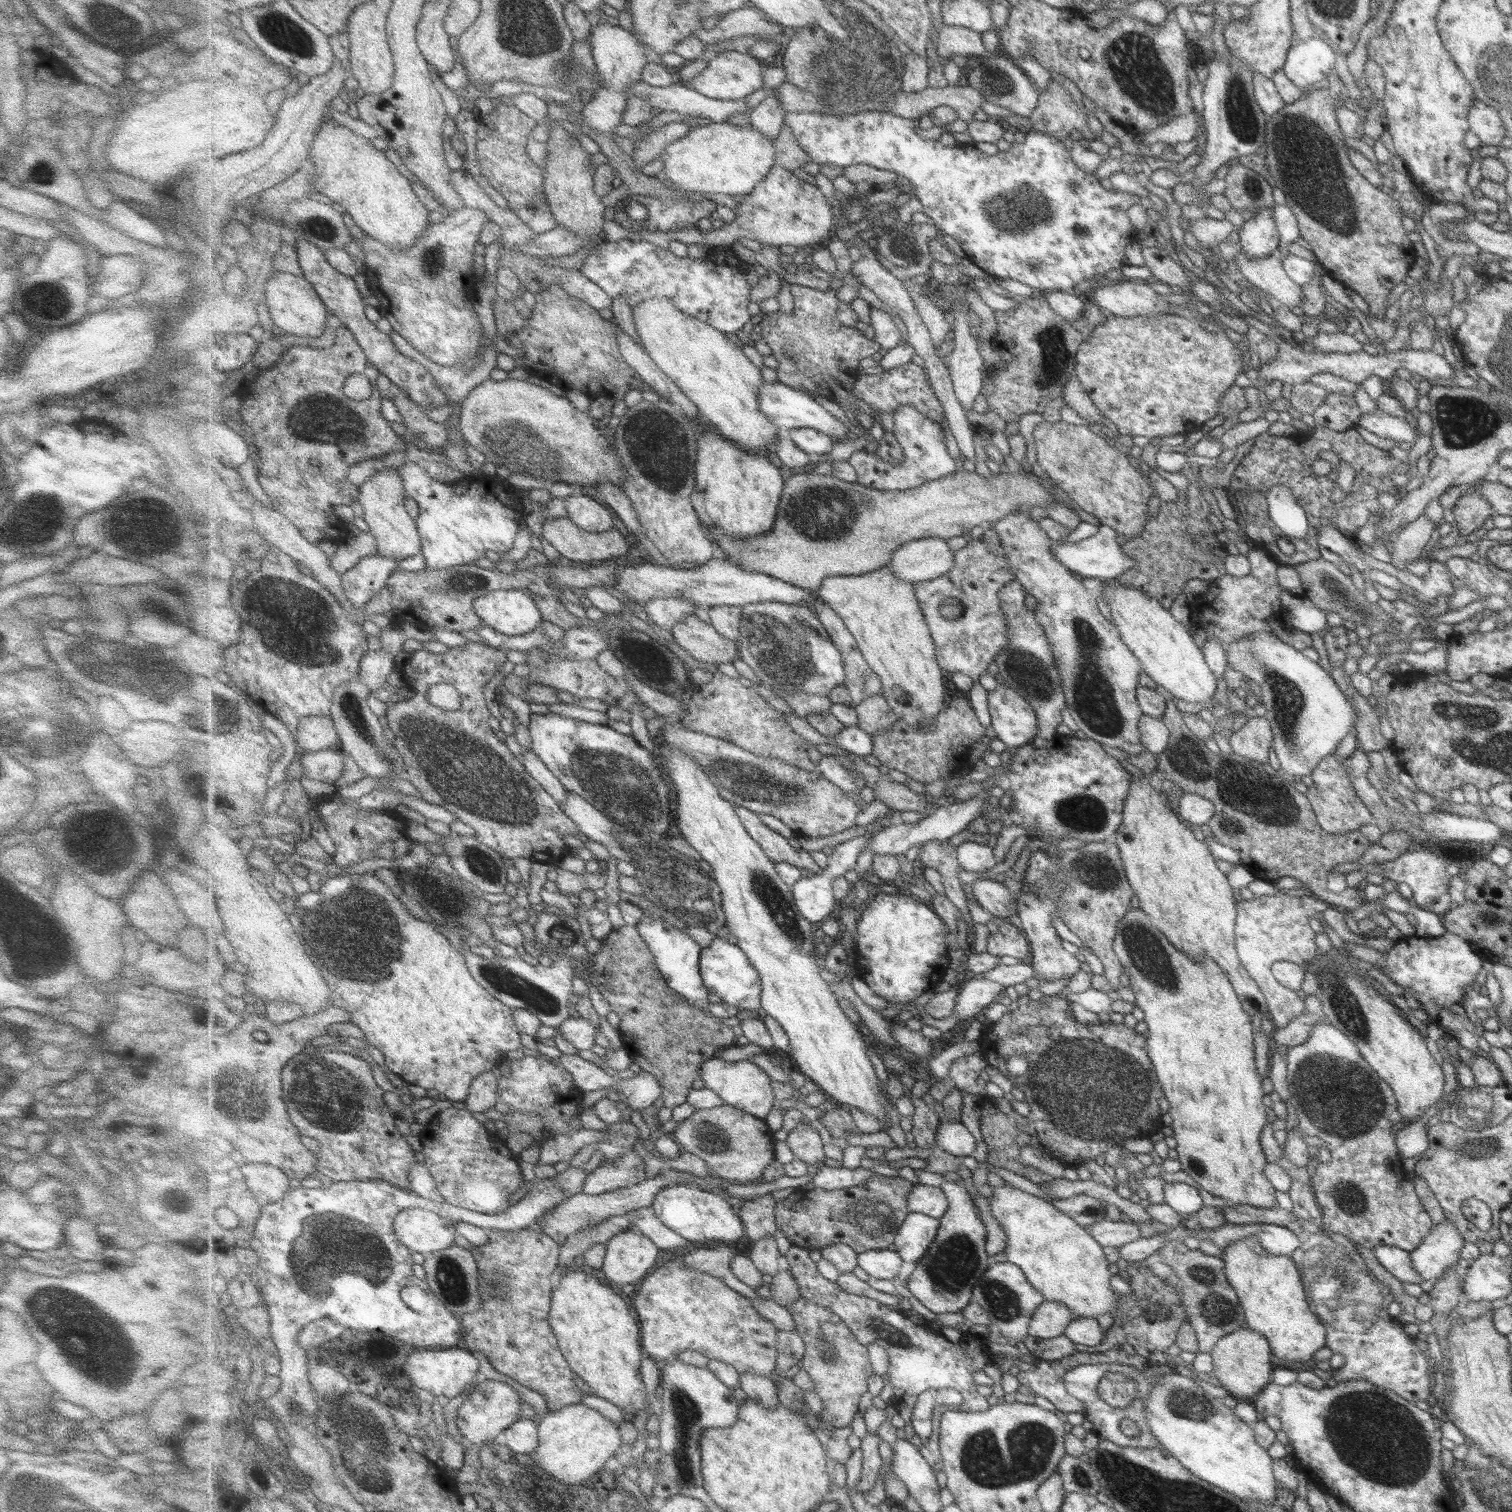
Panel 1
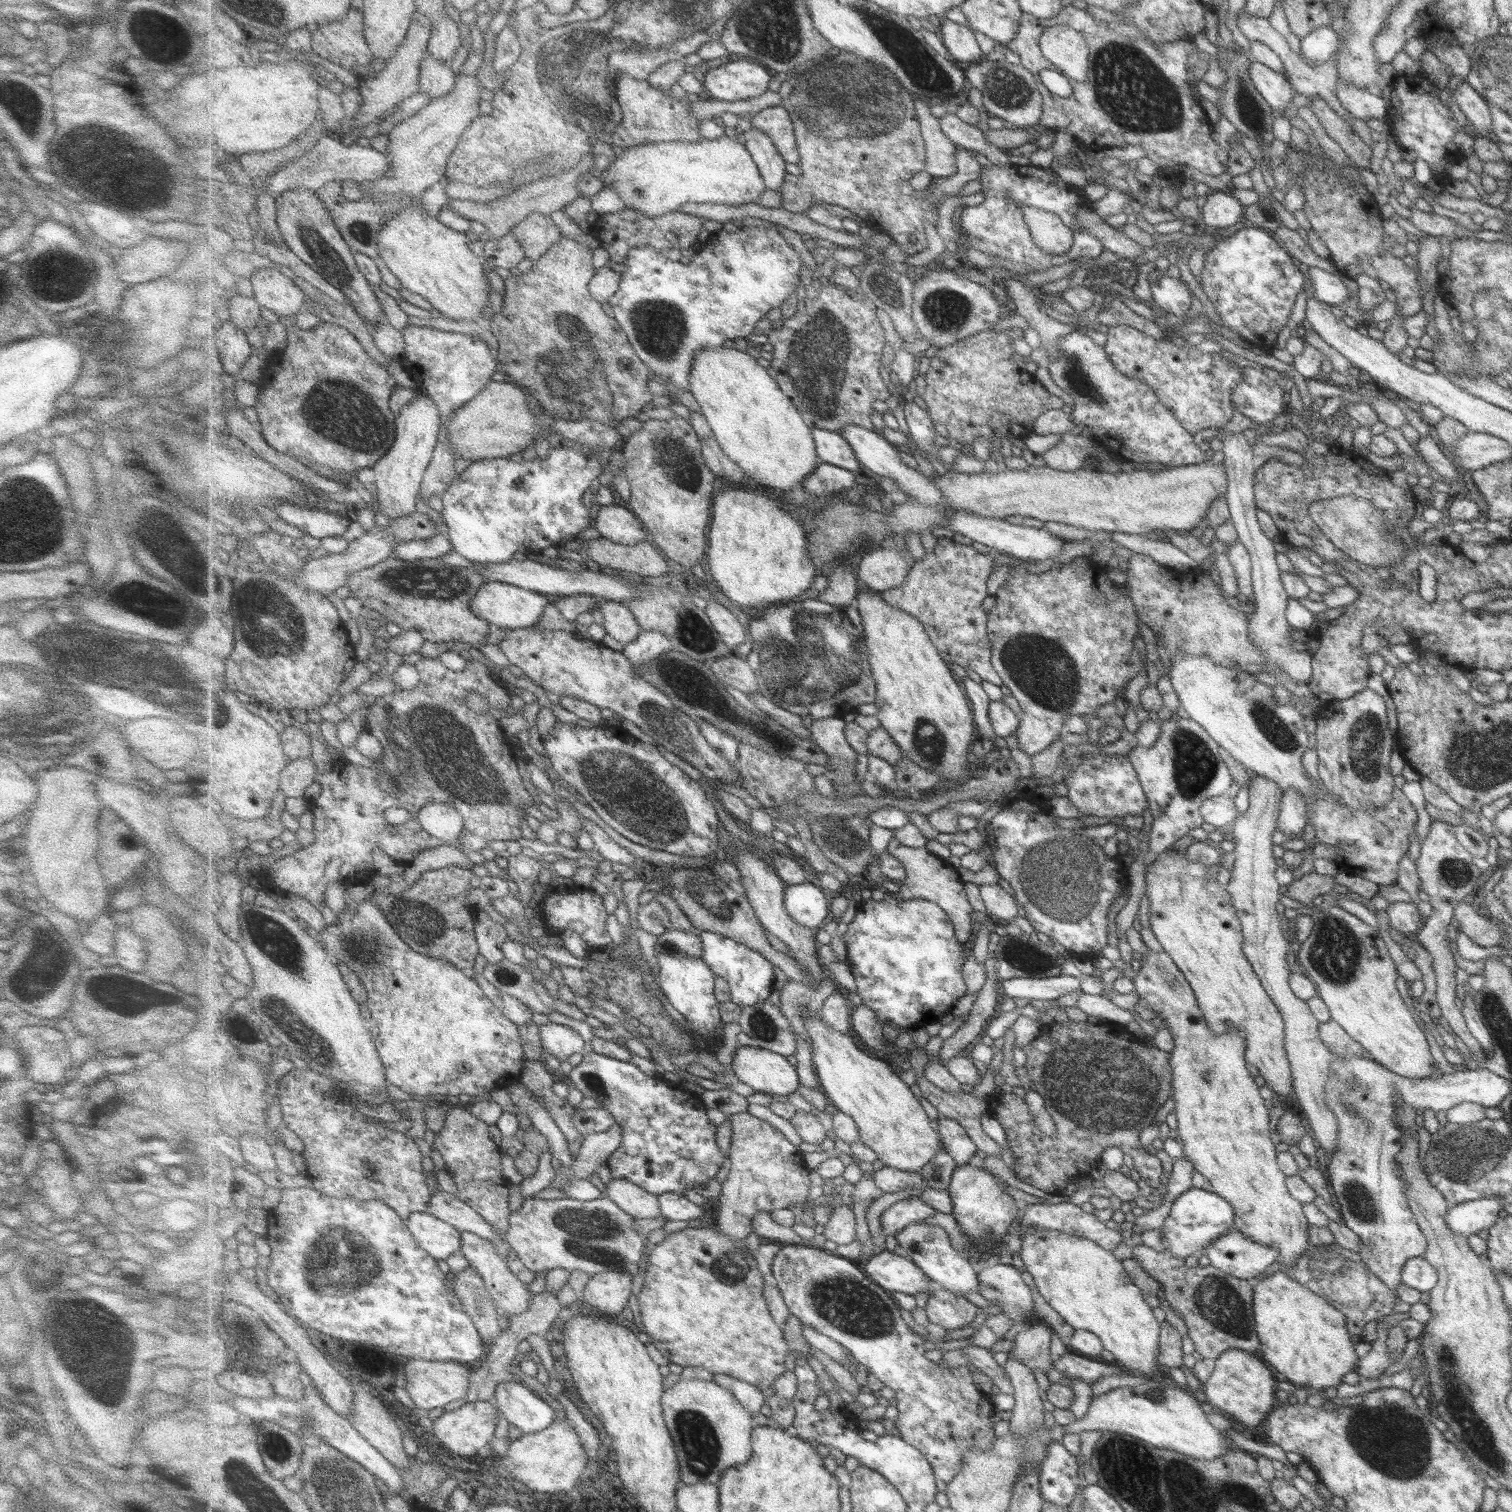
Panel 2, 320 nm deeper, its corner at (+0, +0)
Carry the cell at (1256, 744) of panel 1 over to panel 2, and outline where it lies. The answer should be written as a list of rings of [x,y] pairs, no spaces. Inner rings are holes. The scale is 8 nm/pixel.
[[[1257,775],[1256,778],[1249,778],[1248,790],[1249,806],[1230,826],[1229,833],[1233,836],[1233,868],[1229,872],[1231,878],[1223,888],[1235,911],[1243,954],[1282,1018],[1282,1045],[1290,1068],[1293,1100],[1297,1100],[1298,1114],[1316,1146],[1324,1150],[1325,1155],[1329,1155],[1336,1149],[1336,1118],[1324,1105],[1323,1085],[1329,1073],[1328,1060],[1332,1054],[1318,1037],[1318,1021],[1310,1013],[1307,1003],[1299,1000],[1288,985],[1290,970],[1285,958],[1290,947],[1288,940],[1285,940],[1281,933],[1275,911],[1275,904],[1281,895],[1274,878],[1277,864],[1271,851],[1271,835],[1276,830],[1282,792],[1275,783]]]

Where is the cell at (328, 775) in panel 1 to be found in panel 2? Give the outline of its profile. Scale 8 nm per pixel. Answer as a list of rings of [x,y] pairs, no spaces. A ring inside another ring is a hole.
[[[311,758],[290,761],[281,774],[280,790],[288,798],[303,798],[305,790],[316,782],[317,774],[315,762]]]

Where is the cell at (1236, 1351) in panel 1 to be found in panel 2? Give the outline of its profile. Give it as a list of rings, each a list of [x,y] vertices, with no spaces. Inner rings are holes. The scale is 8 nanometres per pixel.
[[[1227,1349],[1214,1361],[1211,1374],[1203,1383],[1205,1403],[1211,1404],[1215,1412],[1241,1424],[1243,1428],[1260,1426],[1274,1407],[1276,1380],[1261,1360],[1239,1349]]]

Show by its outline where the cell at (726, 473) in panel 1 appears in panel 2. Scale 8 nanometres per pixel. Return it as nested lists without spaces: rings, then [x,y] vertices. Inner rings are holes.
[[[733,488],[718,492],[708,531],[708,580],[743,612],[801,601],[801,594],[814,586],[820,574],[812,558],[807,556],[805,531],[805,526],[799,526],[779,502],[765,494]]]

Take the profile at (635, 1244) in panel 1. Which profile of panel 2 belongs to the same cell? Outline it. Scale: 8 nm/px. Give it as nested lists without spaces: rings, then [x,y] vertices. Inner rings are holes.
[[[606,1271],[591,1277],[590,1283],[581,1298],[584,1303],[591,1305],[597,1316],[621,1317],[621,1312],[628,1308],[633,1288],[633,1275]]]

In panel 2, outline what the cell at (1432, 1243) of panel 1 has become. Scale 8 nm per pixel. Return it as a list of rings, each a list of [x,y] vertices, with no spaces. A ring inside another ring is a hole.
[[[1495,1195],[1466,1200],[1448,1207],[1443,1221],[1449,1232],[1467,1238],[1479,1230],[1489,1229],[1498,1220],[1497,1212],[1503,1205],[1503,1197]]]

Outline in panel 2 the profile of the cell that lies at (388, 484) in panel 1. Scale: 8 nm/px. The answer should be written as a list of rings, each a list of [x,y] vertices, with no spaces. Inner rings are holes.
[[[418,392],[417,398],[405,406],[396,420],[396,441],[390,451],[375,463],[368,477],[376,483],[378,511],[393,519],[413,515],[415,504],[420,500],[423,477],[435,447],[440,440],[440,431],[444,424],[435,401],[425,392]]]

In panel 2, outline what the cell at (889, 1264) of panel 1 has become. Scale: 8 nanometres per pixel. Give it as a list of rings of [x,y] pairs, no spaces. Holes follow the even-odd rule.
[[[898,1250],[895,1253],[877,1251],[874,1257],[865,1261],[864,1268],[871,1281],[892,1294],[901,1292],[917,1296],[922,1292],[931,1294],[933,1290],[939,1289],[913,1260],[901,1256]]]

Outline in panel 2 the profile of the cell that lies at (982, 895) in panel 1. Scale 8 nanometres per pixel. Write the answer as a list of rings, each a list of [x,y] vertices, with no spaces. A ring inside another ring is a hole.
[[[998,883],[993,884],[993,886],[983,885],[979,888],[980,897],[990,921],[1012,922],[1013,918],[1022,914],[1021,906],[1017,900],[1007,890],[1003,890]]]

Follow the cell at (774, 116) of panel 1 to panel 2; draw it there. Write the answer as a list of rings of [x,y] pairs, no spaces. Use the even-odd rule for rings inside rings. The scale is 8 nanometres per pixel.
[[[756,126],[744,133],[745,145],[758,164],[768,190],[782,192],[786,184],[787,161],[775,146],[774,140]]]

